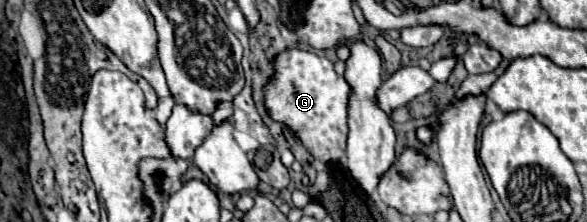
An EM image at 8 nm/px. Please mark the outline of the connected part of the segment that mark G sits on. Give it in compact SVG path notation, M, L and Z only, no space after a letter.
M289 49L275 61L275 77L265 87L265 105L269 115L291 127L307 151L325 165L341 163L347 141L347 97L351 87L335 73L333 63L311 51Z

